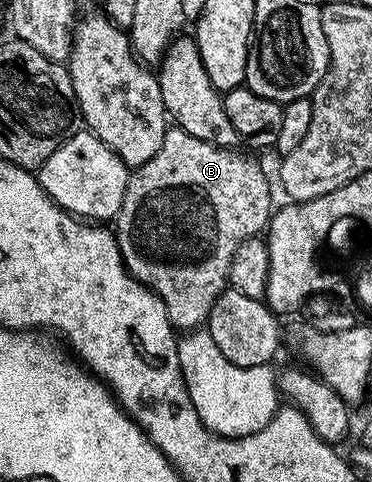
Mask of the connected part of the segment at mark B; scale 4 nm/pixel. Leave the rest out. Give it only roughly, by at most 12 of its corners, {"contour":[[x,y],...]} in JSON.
{"contour":[[173,125],[130,174],[121,260],[197,329],[275,210],[264,169]]}

